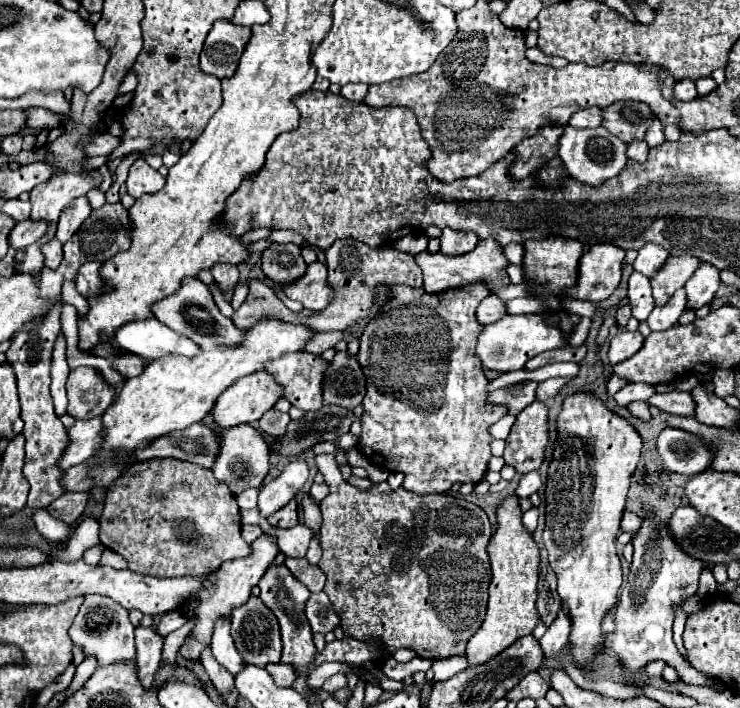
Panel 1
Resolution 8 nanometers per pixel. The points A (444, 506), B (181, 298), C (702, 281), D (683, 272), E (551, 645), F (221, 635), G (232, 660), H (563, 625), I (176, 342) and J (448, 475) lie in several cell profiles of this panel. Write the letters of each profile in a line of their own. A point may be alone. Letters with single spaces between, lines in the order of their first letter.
A
B
C
D
E H
F G
I
J

